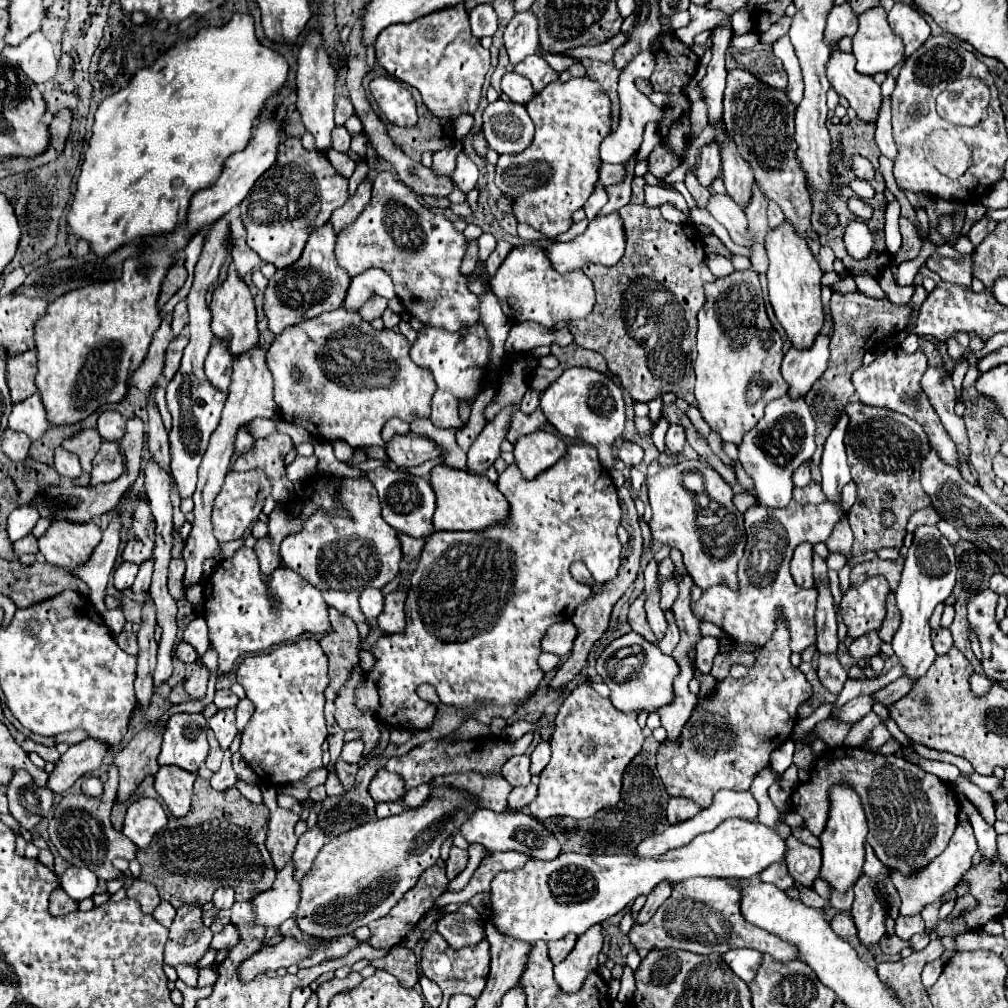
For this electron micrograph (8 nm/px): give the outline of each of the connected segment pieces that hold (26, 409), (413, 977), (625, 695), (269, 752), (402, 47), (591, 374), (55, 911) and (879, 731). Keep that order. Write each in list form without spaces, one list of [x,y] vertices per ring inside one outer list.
[[[32,395],[22,403],[16,403],[10,415],[10,429],[26,433],[30,439],[42,439],[46,431],[50,429],[44,405],[40,401],[40,395]]]
[[[394,951],[394,975],[404,987],[414,987],[418,983],[418,963],[412,951]]]
[[[638,637],[636,643],[640,643],[640,647],[642,647],[642,651],[646,651],[646,655],[644,655],[644,661],[642,661],[640,669],[638,669],[636,673],[632,673],[632,677],[628,677],[624,683],[618,685],[618,683],[614,683],[614,681],[608,677],[608,669],[606,669],[606,665],[604,665],[604,661],[602,661],[602,655],[600,655],[600,659],[598,659],[596,669],[598,669],[598,673],[602,675],[604,683],[612,689],[612,703],[616,705],[616,709],[620,709],[620,711],[624,711],[624,713],[636,713],[636,715],[638,715],[640,711],[648,711],[648,713],[650,713],[650,711],[656,711],[656,709],[668,705],[668,701],[672,701],[672,697],[674,697],[672,683],[674,683],[674,679],[680,675],[680,667],[676,665],[676,659],[674,659],[674,657],[664,655],[656,645],[644,641],[642,637]]]
[[[300,639],[246,657],[238,665],[236,681],[254,703],[254,715],[242,731],[240,753],[258,775],[258,781],[268,785],[288,785],[302,781],[312,769],[322,767],[322,743],[328,737],[324,689],[328,687],[330,677],[328,657],[318,639]]]
[[[464,3],[438,9],[412,23],[390,25],[380,33],[374,47],[376,63],[394,79],[416,87],[432,115],[452,121],[464,113],[474,115],[478,109],[484,77],[490,69],[490,51],[480,45],[478,37],[472,37]]]
[[[570,367],[542,393],[540,407],[558,433],[594,445],[602,465],[608,469],[614,465],[614,459],[608,453],[624,429],[624,399],[620,387],[608,375],[590,367]]]
[[[62,889],[52,891],[52,895],[50,895],[50,913],[54,917],[62,917],[62,915],[66,915],[70,911],[76,911],[76,909],[78,909],[78,903],[72,897],[68,897]]]
[[[878,725],[874,731],[872,731],[872,741],[868,741],[868,747],[870,749],[878,749],[880,745],[884,745],[892,735],[886,731],[884,725]]]

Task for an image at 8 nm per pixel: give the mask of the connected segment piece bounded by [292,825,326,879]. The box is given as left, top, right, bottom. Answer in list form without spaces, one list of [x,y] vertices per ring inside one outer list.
[[[314,825],[312,829],[308,829],[296,845],[294,851],[294,865],[296,865],[296,879],[302,879],[304,873],[308,873],[308,869],[312,867],[314,857],[318,855],[318,851],[324,847],[326,843],[326,835],[322,833],[322,829],[318,825]]]

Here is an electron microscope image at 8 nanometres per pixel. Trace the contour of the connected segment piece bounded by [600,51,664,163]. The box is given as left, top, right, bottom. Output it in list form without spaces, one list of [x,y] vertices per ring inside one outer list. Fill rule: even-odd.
[[[650,51],[646,53],[640,53],[640,57],[636,57],[626,69],[624,73],[620,75],[620,81],[618,81],[618,97],[620,97],[620,123],[618,127],[602,141],[600,145],[600,157],[604,163],[624,163],[628,161],[640,147],[642,143],[642,131],[644,131],[644,125],[648,121],[654,121],[654,123],[660,123],[662,121],[662,113],[664,109],[654,105],[644,93],[640,93],[636,87],[634,87],[634,79],[636,77],[652,77],[654,73],[654,57]]]

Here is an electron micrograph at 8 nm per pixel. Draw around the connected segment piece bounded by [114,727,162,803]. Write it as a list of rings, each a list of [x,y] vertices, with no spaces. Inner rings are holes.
[[[146,727],[144,731],[136,733],[134,739],[116,751],[114,765],[120,773],[120,785],[118,785],[118,797],[116,803],[124,803],[132,797],[136,787],[148,777],[158,771],[158,753],[162,743],[162,731],[156,731],[154,727]]]

